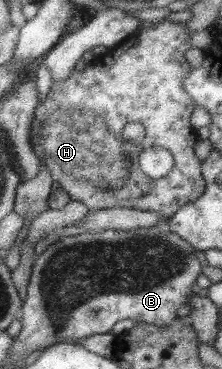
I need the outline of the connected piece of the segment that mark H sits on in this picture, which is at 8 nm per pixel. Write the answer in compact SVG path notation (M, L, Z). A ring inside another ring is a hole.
M166 19L155 25L139 29L121 44L102 53L84 70L72 69L63 81L54 81L50 90L38 103L31 124L33 146L40 159L45 160L53 182L60 184L72 200L79 200L85 211L101 209L132 208L152 211L168 223L180 208L196 202L206 191L206 182L201 172L202 161L196 156L197 131L190 123L190 116L197 107L185 89L185 78L191 64L186 53L190 45L191 32L186 23ZM128 122L141 122L145 128L144 140L134 144L123 140L122 130ZM147 147L166 148L174 156L174 168L164 178L150 178L140 170L139 155Z

